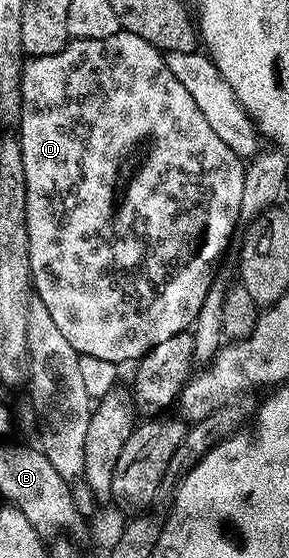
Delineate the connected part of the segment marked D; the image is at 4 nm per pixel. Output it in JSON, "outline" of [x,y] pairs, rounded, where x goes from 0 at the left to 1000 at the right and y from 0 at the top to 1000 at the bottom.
{"outline":[[[433,56],[401,63],[374,63],[374,70],[246,70],[228,75],[228,82],[180,99],[149,102],[107,102],[80,115],[76,120],[76,213],[69,219],[69,251],[76,254],[76,276],[83,278],[83,317],[90,321],[90,341],[97,342],[97,453],[104,455],[104,500],[111,505],[114,523],[166,550],[166,565],[180,565],[180,579],[249,615],[249,622],[287,640],[318,643],[374,643],[374,651],[422,658],[433,647],[474,651],[491,645],[491,638],[526,622],[554,615],[571,615],[578,608],[595,608],[595,600],[640,597],[668,584],[682,572],[685,559],[706,545],[709,530],[747,505],[740,480],[754,475],[754,466],[782,453],[782,444],[796,439],[796,430],[810,425],[810,409],[830,403],[827,389],[834,349],[844,337],[848,301],[841,283],[817,280],[803,263],[785,263],[775,254],[754,247],[747,235],[720,228],[706,204],[692,192],[678,192],[664,170],[651,170],[651,161],[633,156],[612,143],[595,127],[581,127],[581,113],[571,100],[547,90],[536,81],[516,81],[484,63],[457,63]]]}

